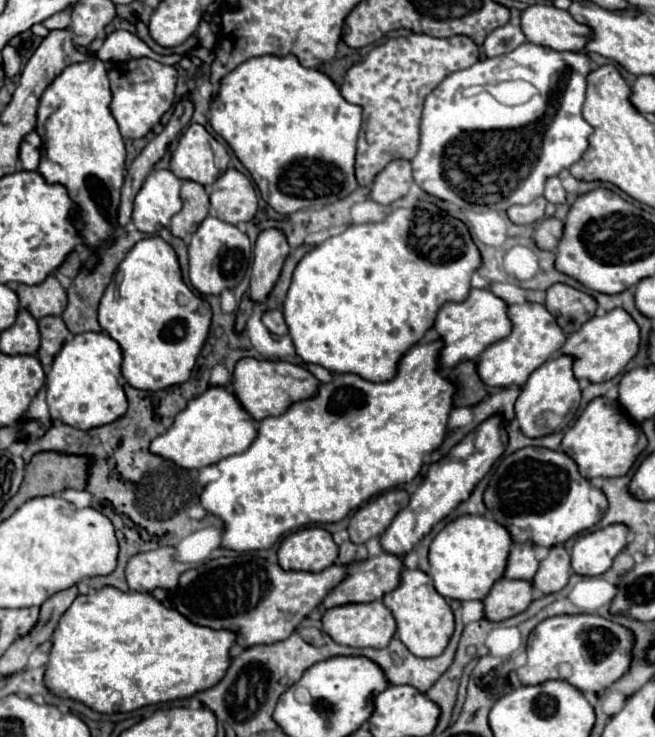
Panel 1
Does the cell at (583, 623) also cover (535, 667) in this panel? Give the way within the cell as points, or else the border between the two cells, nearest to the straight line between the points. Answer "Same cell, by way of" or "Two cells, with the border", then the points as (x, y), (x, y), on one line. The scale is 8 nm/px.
Same cell, by way of (542, 659)

